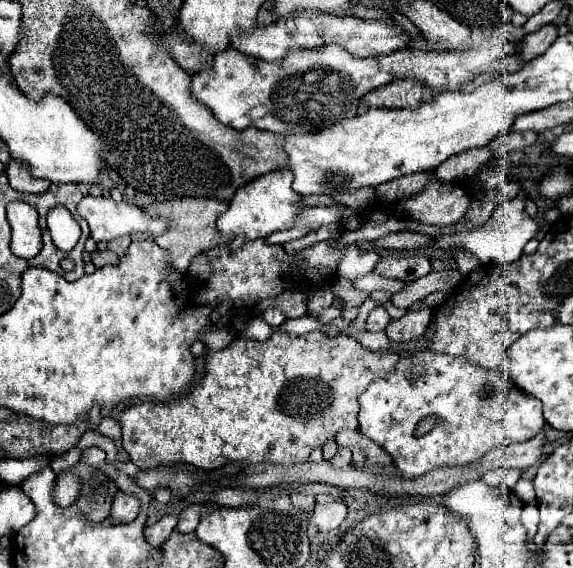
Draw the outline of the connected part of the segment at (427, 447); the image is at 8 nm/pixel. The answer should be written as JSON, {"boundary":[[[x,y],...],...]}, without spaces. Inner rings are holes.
{"boundary":[[[425,351],[423,375],[411,377],[411,371],[411,359],[403,357],[389,377],[377,379],[359,397],[359,431],[389,451],[389,455],[395,461],[395,467],[405,479],[417,479],[445,465],[469,465],[493,449],[533,439],[545,425],[541,403],[519,391],[497,369],[481,369],[477,365],[471,365],[463,357]]]}

